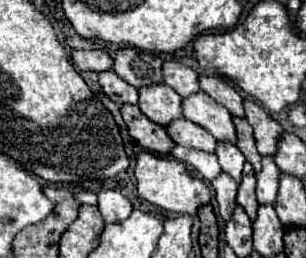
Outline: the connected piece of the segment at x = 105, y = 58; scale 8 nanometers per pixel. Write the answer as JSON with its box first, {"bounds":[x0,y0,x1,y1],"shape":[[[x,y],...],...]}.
{"bounds":[72,49,112,73],"shape":[[[92,49],[92,51],[74,51],[72,53],[72,61],[76,63],[78,69],[82,71],[94,71],[94,73],[102,73],[102,71],[112,71],[112,57],[108,51],[102,49]]]}

